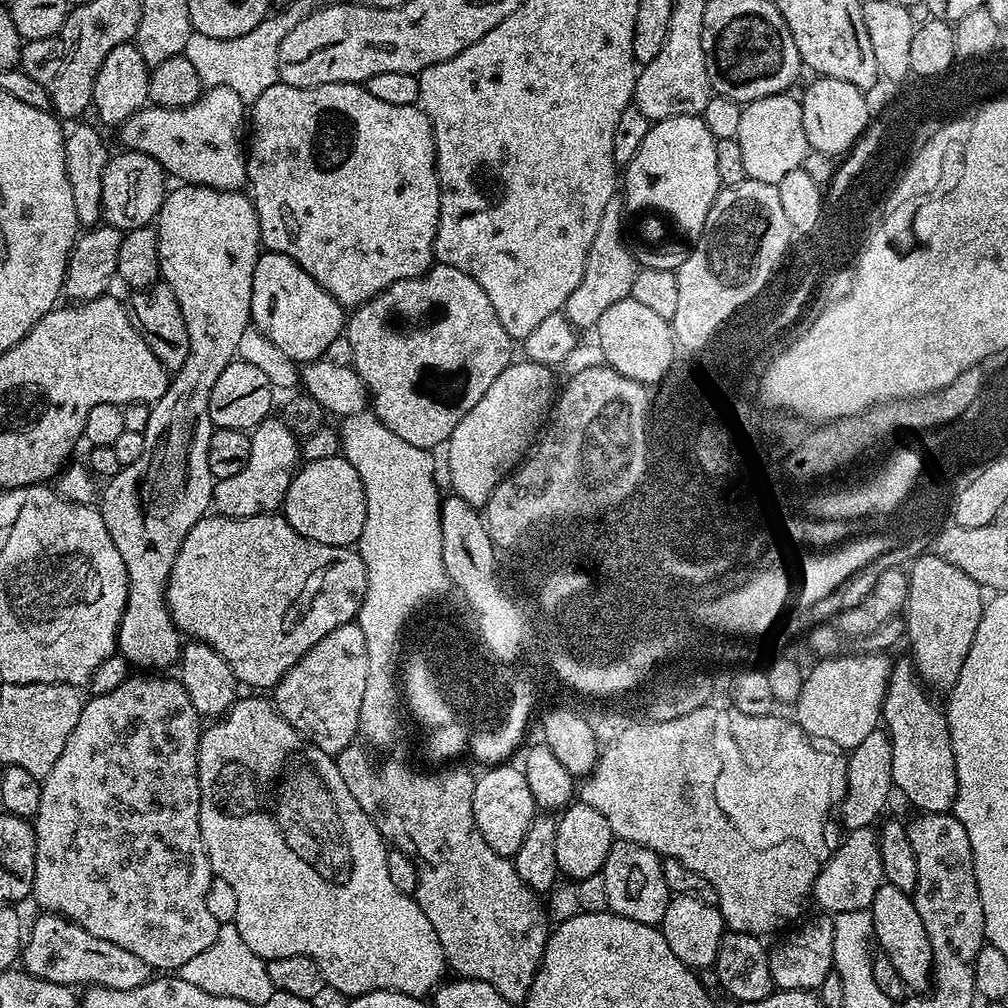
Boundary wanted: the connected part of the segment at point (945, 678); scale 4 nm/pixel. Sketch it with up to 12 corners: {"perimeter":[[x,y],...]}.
{"perimeter":[[935,554],[907,569],[910,659],[947,694],[986,596]]}

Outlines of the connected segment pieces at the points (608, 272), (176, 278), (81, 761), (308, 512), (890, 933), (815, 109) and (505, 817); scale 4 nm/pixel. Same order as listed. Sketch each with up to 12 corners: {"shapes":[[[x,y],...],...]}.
{"shapes":[[[624,197],[606,202],[565,318],[595,329],[631,297],[638,260],[626,243]],[[181,183],[154,227],[190,354],[98,500],[118,652],[168,670],[164,592],[213,507],[210,390],[262,251],[251,195]],[[179,679],[85,703],[31,899],[154,970],[218,938],[202,718]],[[307,461],[282,514],[307,540],[355,545],[366,522],[358,470]],[[884,882],[870,911],[879,951],[905,989],[932,983],[932,951],[911,895]],[[821,76],[799,97],[811,151],[847,153],[870,124],[858,86]],[[523,771],[476,776],[474,822],[490,850],[515,857],[538,815]]]}

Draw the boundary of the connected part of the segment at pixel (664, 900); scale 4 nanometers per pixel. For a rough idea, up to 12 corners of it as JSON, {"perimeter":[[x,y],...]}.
{"perimeter":[[613,839],[611,911],[659,925],[670,893],[657,853]]}

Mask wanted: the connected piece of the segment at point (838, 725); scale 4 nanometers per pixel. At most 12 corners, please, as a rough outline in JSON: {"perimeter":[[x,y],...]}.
{"perimeter":[[820,658],[794,720],[851,750],[881,727],[893,661]]}

